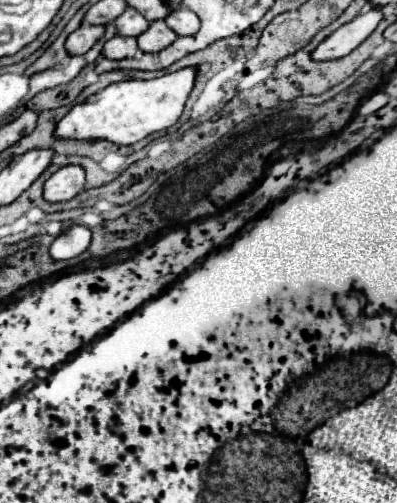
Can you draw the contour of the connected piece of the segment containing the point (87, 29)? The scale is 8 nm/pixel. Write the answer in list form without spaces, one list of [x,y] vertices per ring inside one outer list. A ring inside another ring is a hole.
[[[81,24],[65,42],[65,48],[69,54],[85,54],[101,36],[105,34],[105,26],[93,26],[93,24]]]

